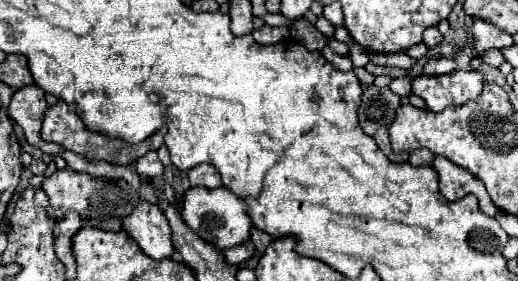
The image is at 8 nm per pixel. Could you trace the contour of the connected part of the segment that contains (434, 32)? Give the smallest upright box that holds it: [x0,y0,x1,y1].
[424,26,442,48]

